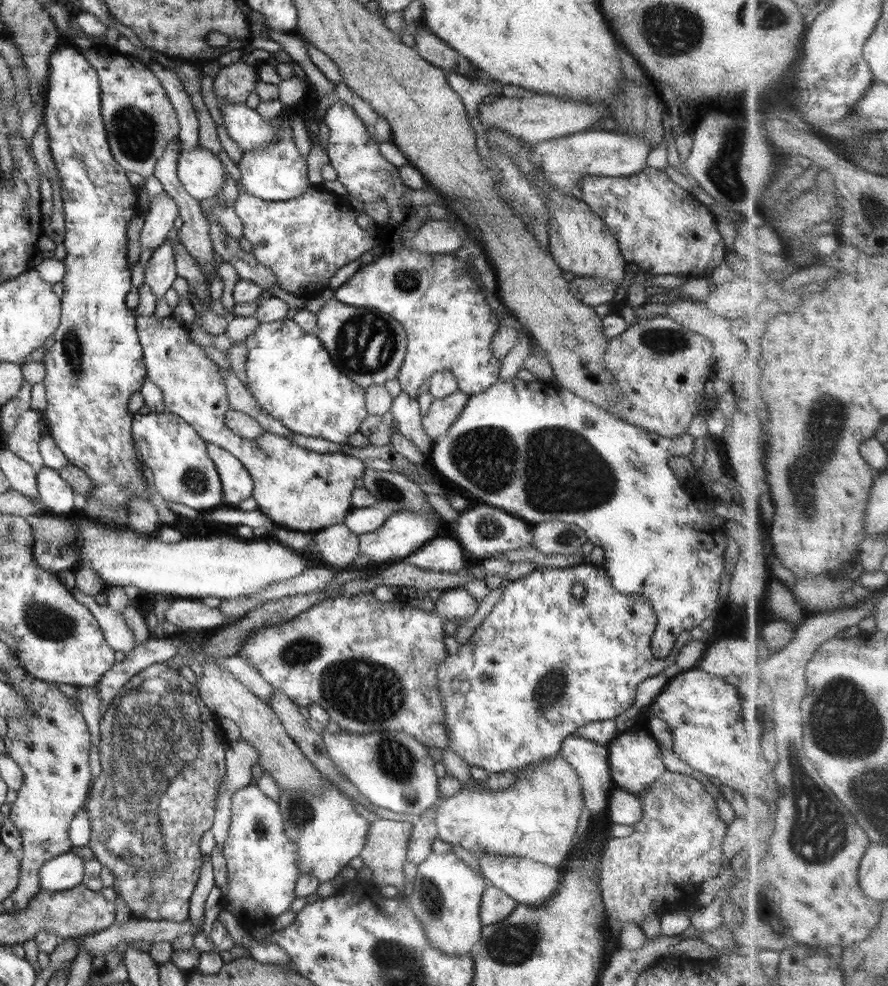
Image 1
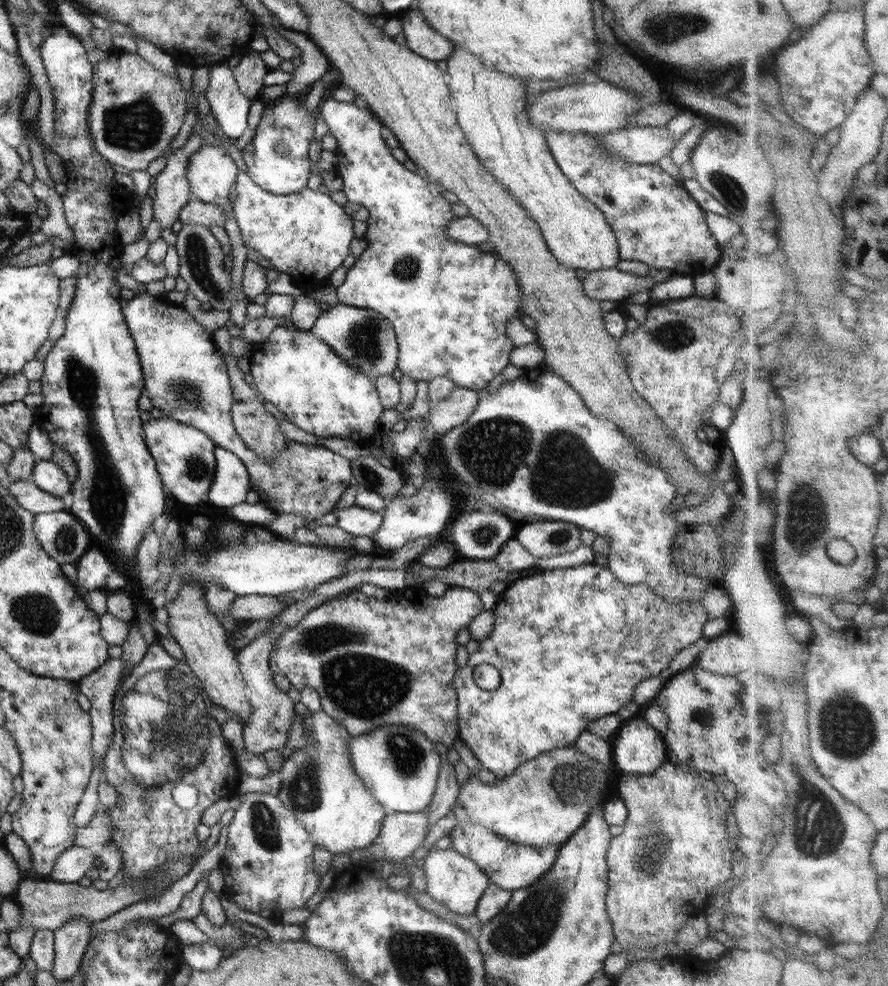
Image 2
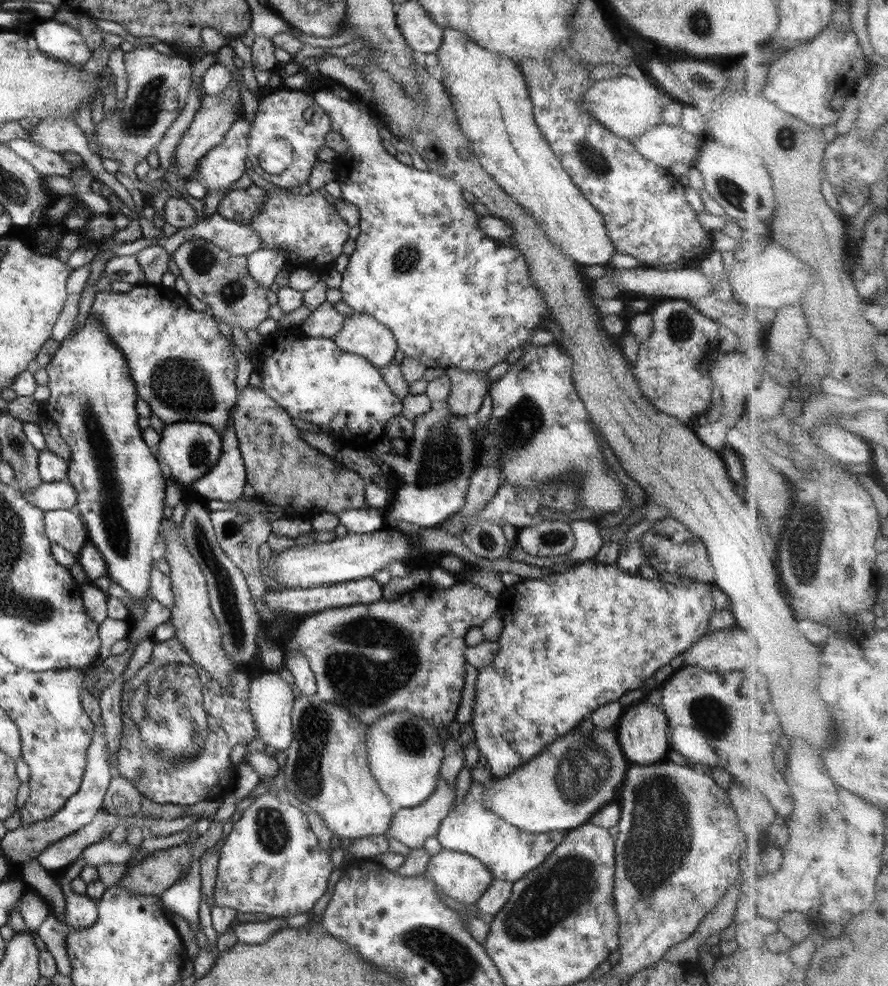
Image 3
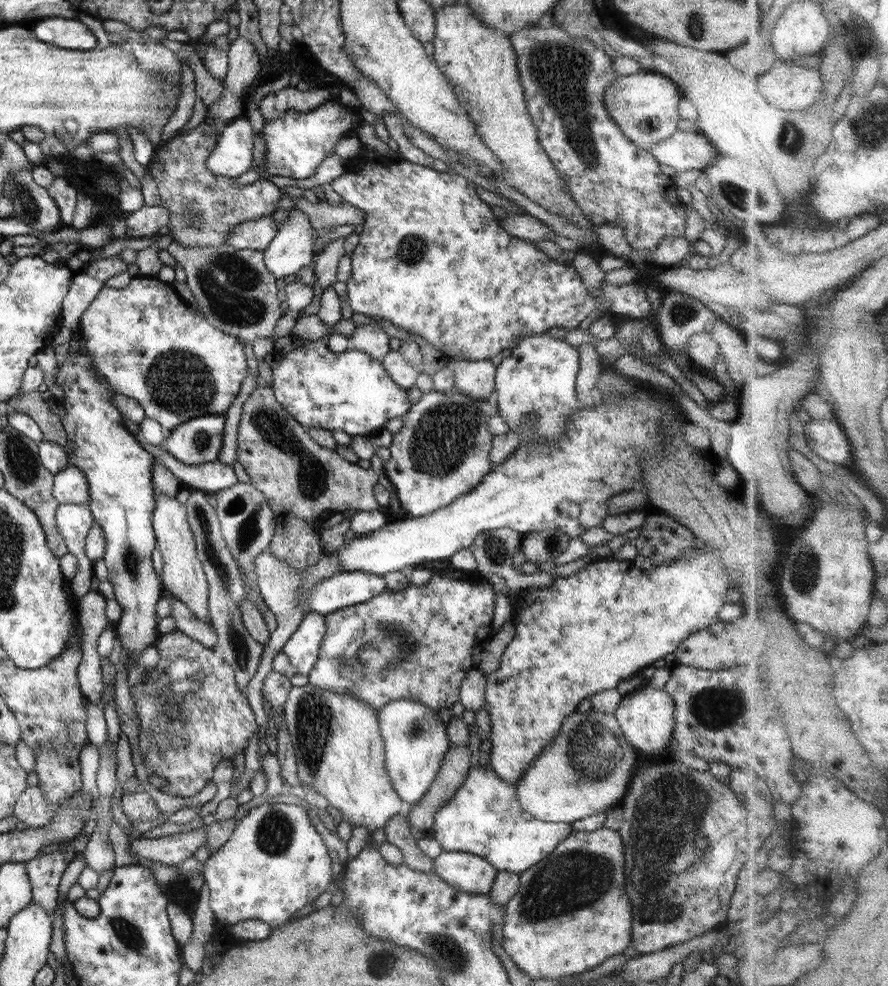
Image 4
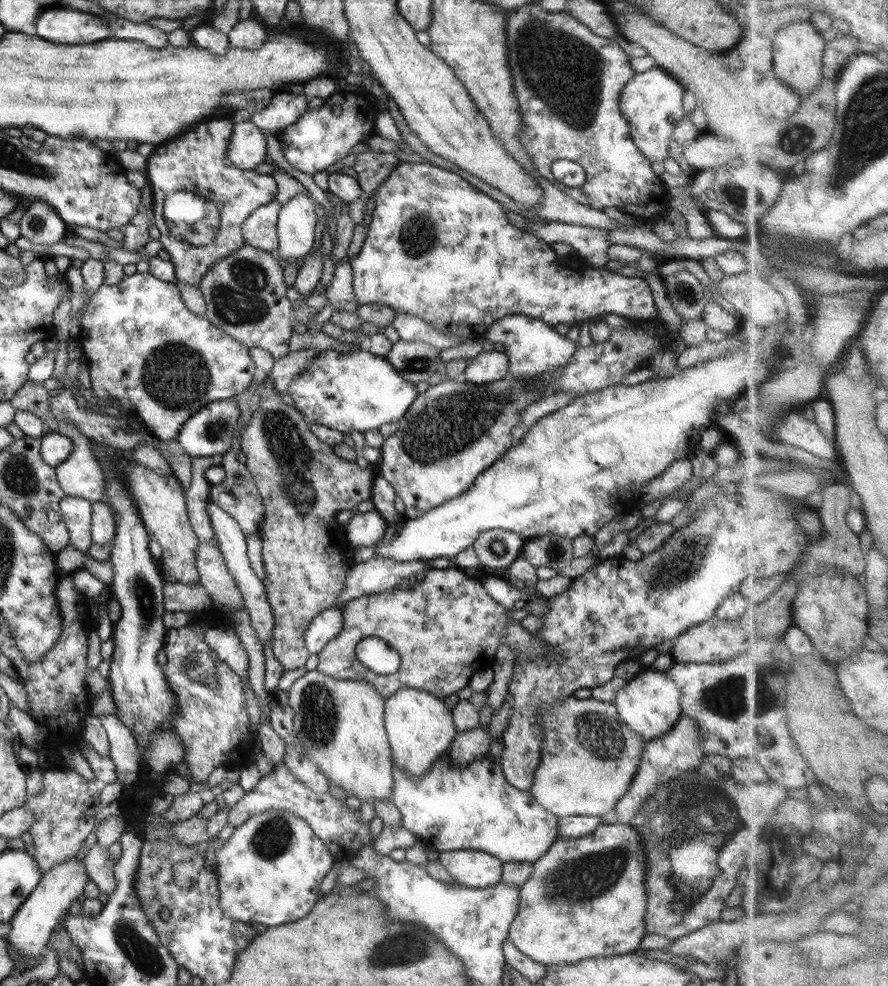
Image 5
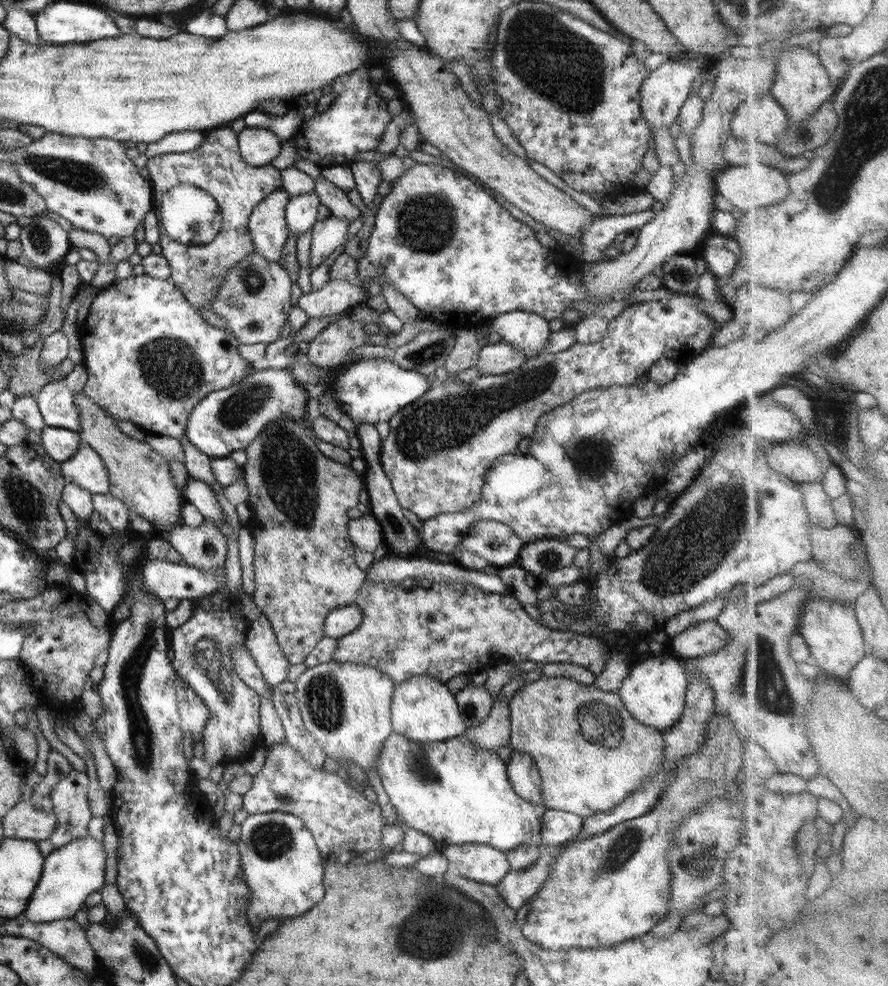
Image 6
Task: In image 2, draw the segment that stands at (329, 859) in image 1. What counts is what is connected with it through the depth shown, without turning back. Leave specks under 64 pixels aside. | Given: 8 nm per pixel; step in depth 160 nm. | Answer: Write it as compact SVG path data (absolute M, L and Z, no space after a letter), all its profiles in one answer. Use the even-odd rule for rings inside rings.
M322 710L302 714L301 723L309 743L300 750L287 751L282 768L264 778L240 773L238 793L272 793L304 823L315 844L324 845L333 856L348 853L356 857L360 848L371 845L379 836L388 811L352 768L348 747L353 734Z

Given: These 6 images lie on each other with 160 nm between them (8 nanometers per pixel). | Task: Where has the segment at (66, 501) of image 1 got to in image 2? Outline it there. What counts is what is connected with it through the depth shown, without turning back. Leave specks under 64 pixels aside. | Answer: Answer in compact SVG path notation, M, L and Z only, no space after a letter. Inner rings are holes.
M51 459L37 460L31 472L30 480L36 486L43 488L50 494L63 497L71 492L69 476Z

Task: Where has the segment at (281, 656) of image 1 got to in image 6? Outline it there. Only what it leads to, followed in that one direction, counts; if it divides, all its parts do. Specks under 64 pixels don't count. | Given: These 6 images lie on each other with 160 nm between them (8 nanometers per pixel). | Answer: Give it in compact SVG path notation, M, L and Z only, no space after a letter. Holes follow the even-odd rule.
M366 579L354 605L362 611L362 623L358 629L337 640L336 652L331 661L374 666L388 675L395 685L406 682L411 676L422 675L435 676L442 684L447 684L448 680L459 674L486 671L504 657L518 664L525 661L543 664L570 662L585 666L597 675L602 672L606 662L606 652L612 650L599 638L572 631L550 630L533 620L513 594L484 592L469 582L432 582L430 588L416 583L411 589L405 589L394 581Z

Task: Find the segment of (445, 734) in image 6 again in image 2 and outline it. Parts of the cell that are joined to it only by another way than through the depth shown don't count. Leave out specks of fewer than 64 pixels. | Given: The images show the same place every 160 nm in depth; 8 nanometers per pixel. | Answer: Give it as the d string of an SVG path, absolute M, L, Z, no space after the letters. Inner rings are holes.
M391 724L378 727L363 735L353 736L349 740L348 756L352 760L352 768L364 781L366 788L384 805L388 812L424 812L432 802L437 776L441 763L444 761L434 742L417 728L403 724Z

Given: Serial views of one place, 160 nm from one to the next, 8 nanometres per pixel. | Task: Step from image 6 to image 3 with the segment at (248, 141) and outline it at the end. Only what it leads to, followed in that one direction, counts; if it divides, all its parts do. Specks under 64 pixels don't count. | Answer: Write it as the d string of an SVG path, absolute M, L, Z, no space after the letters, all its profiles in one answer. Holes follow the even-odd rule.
M240 118L232 123L222 144L210 149L197 165L197 180L208 190L233 189L246 172L250 123Z

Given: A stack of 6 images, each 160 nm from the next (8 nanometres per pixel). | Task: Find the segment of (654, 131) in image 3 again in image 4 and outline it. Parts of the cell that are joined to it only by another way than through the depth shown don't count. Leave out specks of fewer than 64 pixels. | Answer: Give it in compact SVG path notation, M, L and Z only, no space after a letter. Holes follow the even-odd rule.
M677 130L666 141L658 142L649 151L658 163L670 166L677 172L704 171L716 159L716 148L700 132Z

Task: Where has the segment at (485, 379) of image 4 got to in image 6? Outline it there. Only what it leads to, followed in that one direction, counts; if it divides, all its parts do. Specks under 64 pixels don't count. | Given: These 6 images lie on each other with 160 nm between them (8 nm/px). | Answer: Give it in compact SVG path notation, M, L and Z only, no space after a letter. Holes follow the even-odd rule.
M501 340L480 349L477 366L481 375L499 375L515 371L526 362L527 356L513 344Z

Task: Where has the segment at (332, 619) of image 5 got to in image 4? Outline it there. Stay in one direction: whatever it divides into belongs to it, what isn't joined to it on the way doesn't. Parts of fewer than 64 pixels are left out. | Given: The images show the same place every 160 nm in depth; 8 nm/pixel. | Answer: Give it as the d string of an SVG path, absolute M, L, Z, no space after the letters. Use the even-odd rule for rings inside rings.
M312 611L306 613L296 632L282 648L296 673L308 676L310 670L314 668L324 635L326 635L324 615Z

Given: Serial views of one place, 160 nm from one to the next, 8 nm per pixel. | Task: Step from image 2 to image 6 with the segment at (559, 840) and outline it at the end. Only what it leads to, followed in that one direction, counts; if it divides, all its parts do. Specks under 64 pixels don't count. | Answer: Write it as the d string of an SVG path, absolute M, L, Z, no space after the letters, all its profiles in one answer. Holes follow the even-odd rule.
M542 674L540 680L536 682L525 683L509 700L509 710L511 712L511 737L509 746L514 751L521 751L530 755L532 761L536 763L539 775L541 776L542 796L544 799L544 806L548 809L561 810L564 812L571 812L578 816L589 817L599 812L606 812L611 808L614 808L617 804L620 804L624 799L628 798L637 790L640 790L651 776L654 776L659 768L664 763L665 744L664 744L664 732L654 727L642 724L636 717L626 708L626 705L622 702L618 692L604 692L596 686L586 686L586 684L580 684L571 677L555 676L548 677Z

